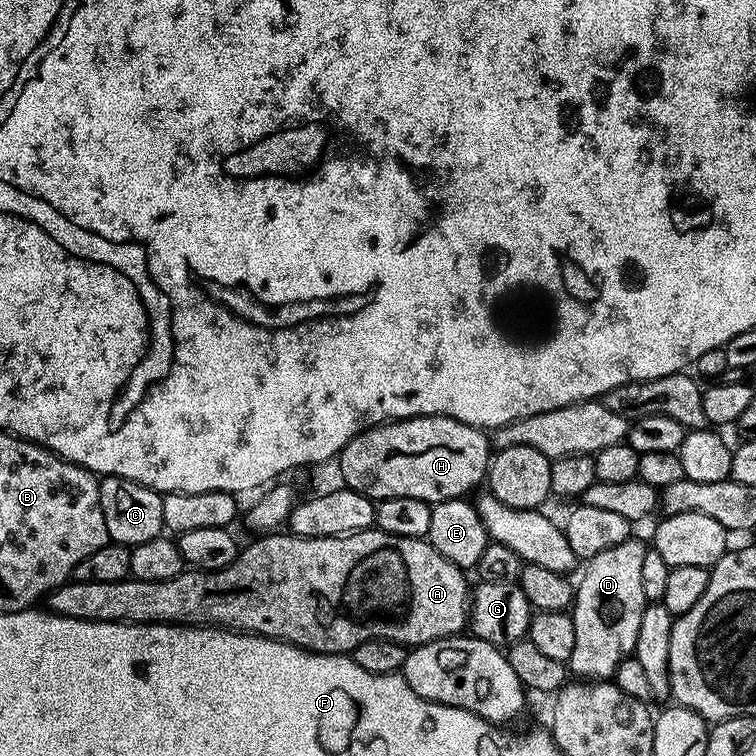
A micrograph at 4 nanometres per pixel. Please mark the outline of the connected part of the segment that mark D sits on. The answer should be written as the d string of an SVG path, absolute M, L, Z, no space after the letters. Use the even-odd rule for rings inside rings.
M629 538L618 542L618 546L610 546L610 550L602 550L602 554L594 554L592 560L583 565L584 573L580 576L580 584L575 585L574 599L570 615L574 622L574 654L566 662L566 667L573 677L584 682L608 682L615 677L618 666L629 659L635 650L638 630L642 623L642 614L646 601L642 590L642 562L649 549L637 538Z

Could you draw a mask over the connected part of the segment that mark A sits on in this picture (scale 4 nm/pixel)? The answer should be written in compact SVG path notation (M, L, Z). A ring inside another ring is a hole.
M277 530L271 534L260 534L253 544L244 544L239 554L226 566L217 572L197 572L185 570L173 580L166 582L146 582L129 578L122 582L65 582L60 587L48 593L46 597L47 611L56 612L66 618L93 620L94 622L114 622L115 624L182 624L185 626L219 626L225 630L239 630L245 634L268 636L272 640L282 640L285 644L297 644L307 652L325 652L326 654L351 654L362 642L371 640L389 640L405 646L415 646L441 640L447 636L459 636L470 624L470 584L465 569L454 566L442 554L434 550L427 539L414 536L395 536L389 532L369 530L366 532L351 532L348 536L331 536L330 538L306 538L293 536Z

